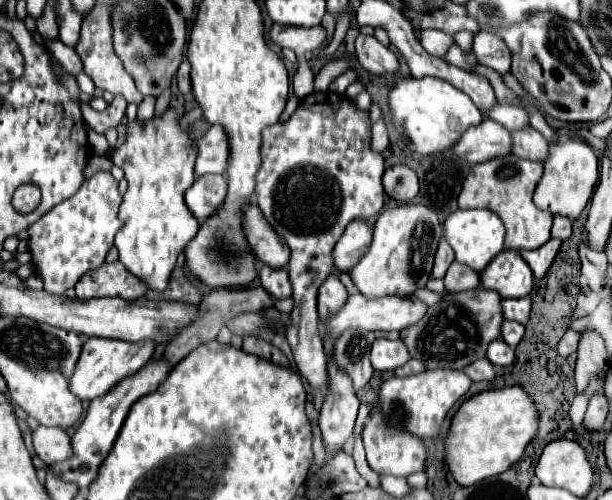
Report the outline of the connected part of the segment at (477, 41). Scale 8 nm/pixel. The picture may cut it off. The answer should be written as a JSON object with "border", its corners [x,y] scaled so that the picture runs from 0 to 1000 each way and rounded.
{"border":[[[781,64],[771,80],[768,104],[784,128],[810,140],[814,148],[827,148],[833,140],[833,104],[827,104],[827,88],[801,64]]]}

